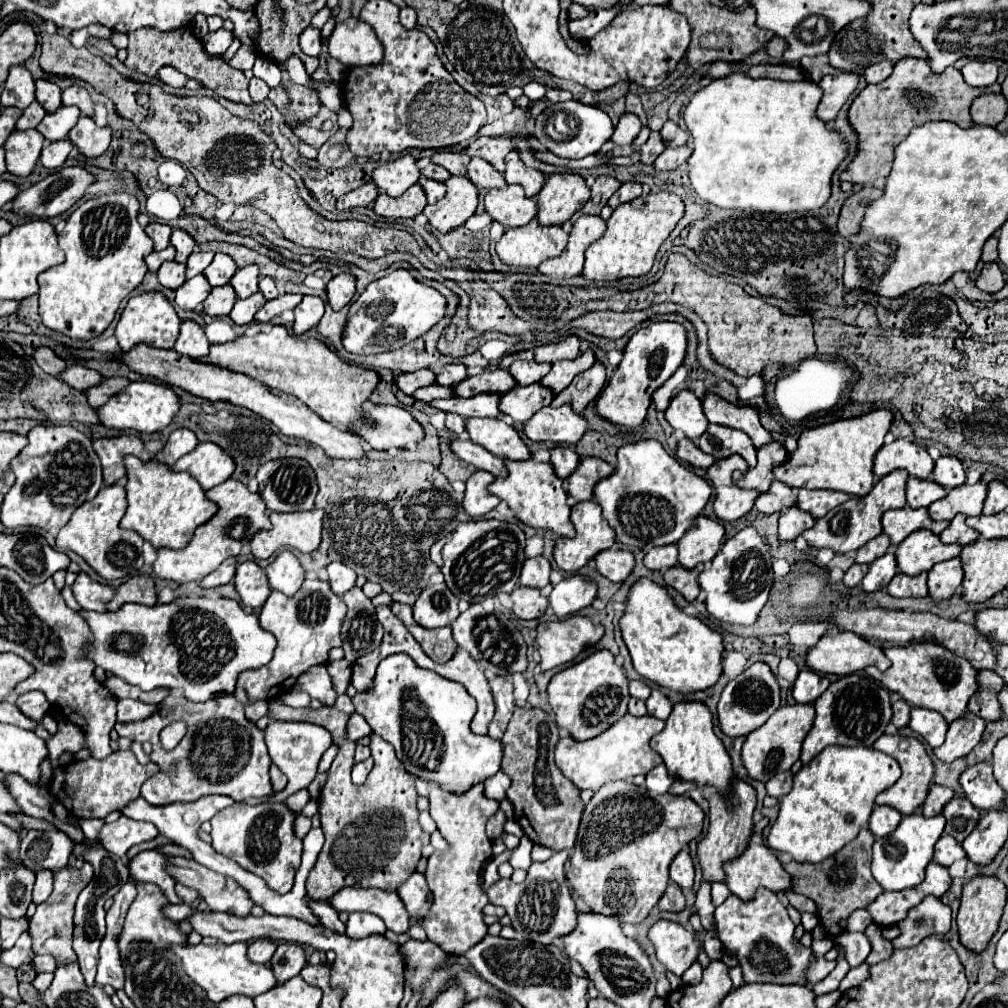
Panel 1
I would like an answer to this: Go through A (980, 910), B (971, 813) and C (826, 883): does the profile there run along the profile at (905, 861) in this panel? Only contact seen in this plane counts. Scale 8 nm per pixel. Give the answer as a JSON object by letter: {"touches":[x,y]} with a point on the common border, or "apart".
{"A":"apart","B":{"touches":[945,822]},"C":{"touches":[870,867]}}

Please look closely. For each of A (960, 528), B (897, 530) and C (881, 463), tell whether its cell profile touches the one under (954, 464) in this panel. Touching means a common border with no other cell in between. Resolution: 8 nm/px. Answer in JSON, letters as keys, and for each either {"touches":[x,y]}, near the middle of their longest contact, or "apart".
{"A":"apart","B":"apart","C":{"touches":[932,469]}}

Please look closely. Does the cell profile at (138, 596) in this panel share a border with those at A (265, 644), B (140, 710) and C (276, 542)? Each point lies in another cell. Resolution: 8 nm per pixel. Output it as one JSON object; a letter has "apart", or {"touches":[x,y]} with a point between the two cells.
{"A":{"touches":[132,602]},"B":"apart","C":"apart"}

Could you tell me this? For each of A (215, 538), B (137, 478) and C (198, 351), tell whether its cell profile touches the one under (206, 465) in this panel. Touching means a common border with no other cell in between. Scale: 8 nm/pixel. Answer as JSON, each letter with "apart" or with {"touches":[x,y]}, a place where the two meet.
{"A":{"touches":[219,484]},"B":{"touches":[191,475]},"C":"apart"}

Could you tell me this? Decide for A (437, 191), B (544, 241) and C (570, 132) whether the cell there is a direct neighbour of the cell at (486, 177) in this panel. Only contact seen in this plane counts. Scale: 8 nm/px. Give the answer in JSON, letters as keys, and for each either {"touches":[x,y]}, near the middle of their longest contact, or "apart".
{"A":"apart","B":"apart","C":"apart"}

